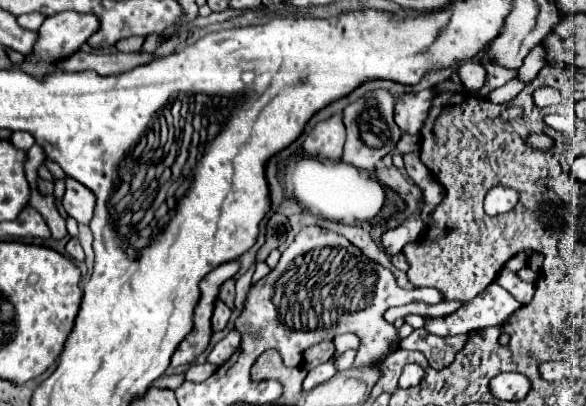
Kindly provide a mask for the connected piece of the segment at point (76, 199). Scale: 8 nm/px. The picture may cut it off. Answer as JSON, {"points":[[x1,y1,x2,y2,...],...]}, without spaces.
{"points":[[68,177,66,179,66,193,62,197,62,207,70,217,74,217,78,223,90,223,92,211,94,211,94,195,84,187,80,181]]}

